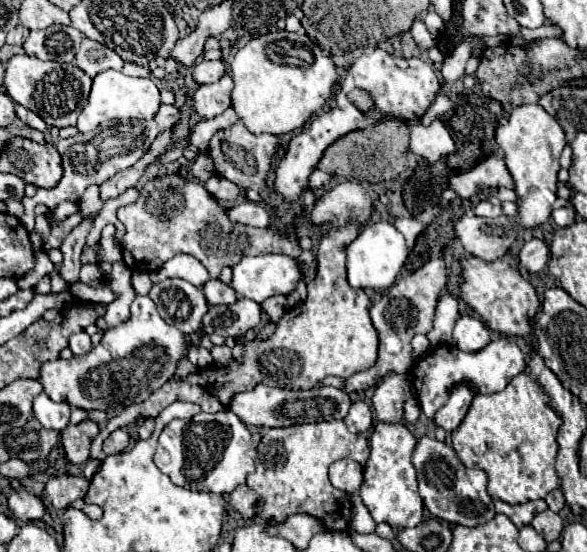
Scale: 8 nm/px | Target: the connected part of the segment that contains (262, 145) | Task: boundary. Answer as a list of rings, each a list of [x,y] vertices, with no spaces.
[[[238,121],[232,127],[218,131],[210,139],[208,155],[214,159],[214,167],[220,177],[236,183],[240,189],[254,189],[260,193],[264,189],[264,179],[270,169],[276,147],[278,147],[276,135],[254,135],[246,129],[242,121]]]

